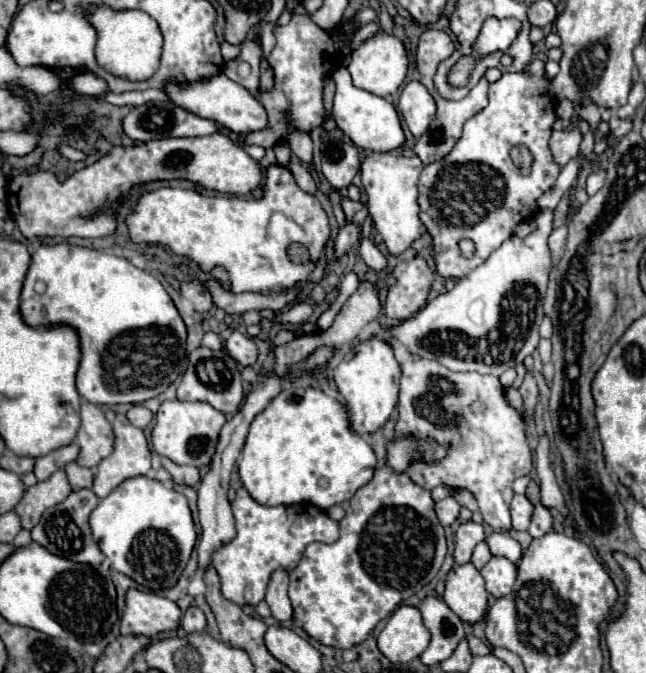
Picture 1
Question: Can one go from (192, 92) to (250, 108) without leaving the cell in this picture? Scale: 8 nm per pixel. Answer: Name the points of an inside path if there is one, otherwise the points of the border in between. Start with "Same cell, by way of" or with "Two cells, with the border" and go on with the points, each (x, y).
Same cell, by way of (220, 104)

